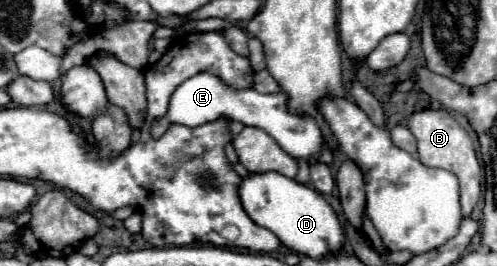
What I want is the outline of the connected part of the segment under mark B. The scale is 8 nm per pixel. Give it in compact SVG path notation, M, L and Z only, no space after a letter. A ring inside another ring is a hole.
M421 110L409 118L409 130L417 138L419 160L431 168L443 168L453 172L461 184L461 210L465 216L471 214L473 206L481 196L481 164L477 160L473 140L459 126L455 118L447 114L447 110Z

